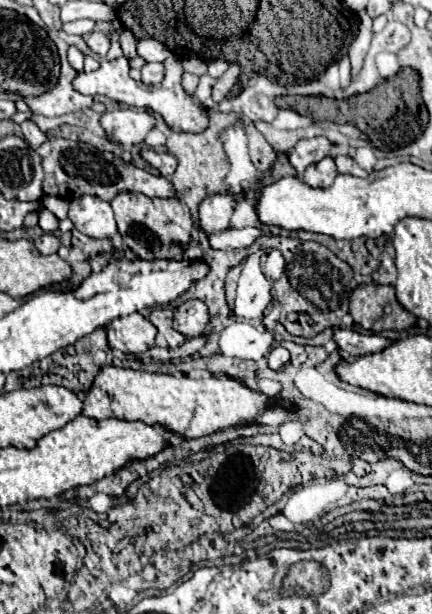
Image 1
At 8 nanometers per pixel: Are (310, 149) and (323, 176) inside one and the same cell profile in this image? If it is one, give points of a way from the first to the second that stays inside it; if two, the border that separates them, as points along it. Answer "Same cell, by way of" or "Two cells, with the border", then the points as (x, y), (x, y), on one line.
Two cells, with the border (301, 176), (308, 165), (317, 163), (325, 156), (333, 156)

